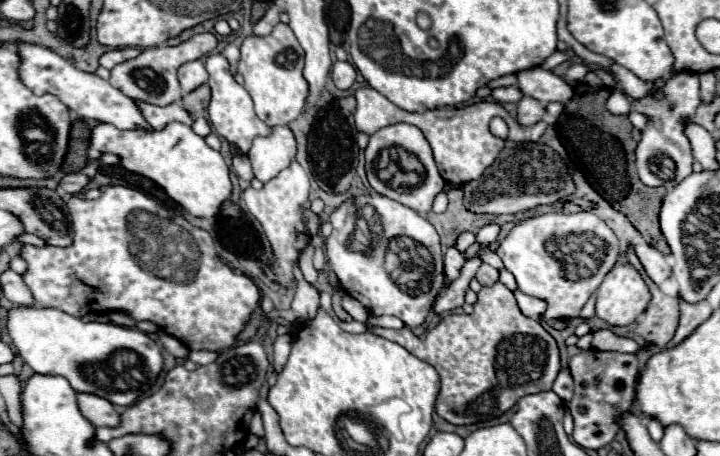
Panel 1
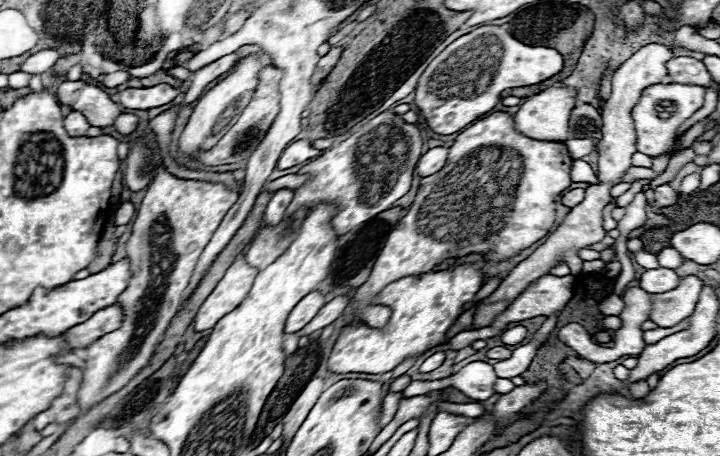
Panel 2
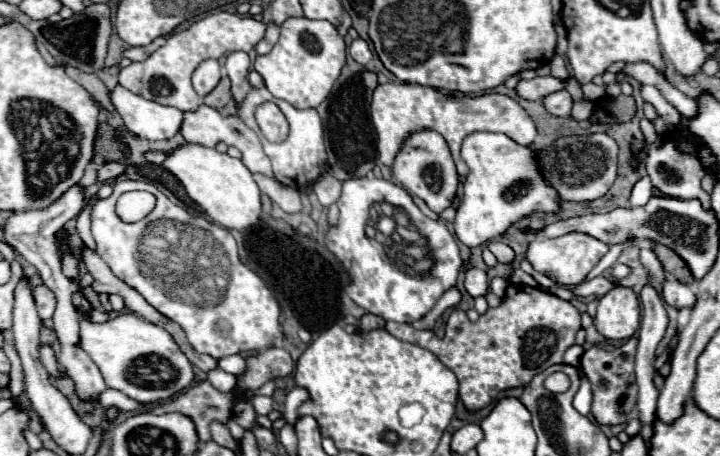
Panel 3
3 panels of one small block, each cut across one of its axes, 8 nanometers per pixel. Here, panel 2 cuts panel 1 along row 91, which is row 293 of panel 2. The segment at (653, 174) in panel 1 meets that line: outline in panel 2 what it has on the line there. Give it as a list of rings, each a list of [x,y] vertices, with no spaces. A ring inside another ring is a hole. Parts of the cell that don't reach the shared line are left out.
[[[684,276],[678,288],[664,294],[652,294],[650,320],[662,328],[670,328],[688,318],[694,312],[702,286],[704,284],[698,276]]]

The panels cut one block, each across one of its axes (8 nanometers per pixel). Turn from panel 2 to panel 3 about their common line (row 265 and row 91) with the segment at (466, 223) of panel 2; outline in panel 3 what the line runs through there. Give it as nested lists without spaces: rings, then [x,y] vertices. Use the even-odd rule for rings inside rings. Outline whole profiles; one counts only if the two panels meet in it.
[[[388,82],[388,84],[380,84],[374,90],[370,116],[378,134],[378,162],[392,166],[408,134],[416,134],[416,130],[436,130],[448,142],[452,158],[458,168],[458,176],[462,178],[468,174],[468,166],[460,158],[460,142],[468,134],[476,130],[502,130],[504,134],[508,134],[512,140],[520,144],[532,144],[536,138],[536,126],[532,118],[526,114],[526,110],[518,104],[518,100],[506,94],[494,94],[494,92],[470,98],[464,94],[460,96],[442,94],[436,88],[416,86],[408,82]]]

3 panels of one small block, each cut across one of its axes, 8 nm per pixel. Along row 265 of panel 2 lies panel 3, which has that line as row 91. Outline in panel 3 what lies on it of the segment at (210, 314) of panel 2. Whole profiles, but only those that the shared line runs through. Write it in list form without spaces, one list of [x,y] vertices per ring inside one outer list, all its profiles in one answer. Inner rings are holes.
[[[232,52],[226,60],[226,70],[232,80],[232,96],[236,102],[242,102],[248,90],[252,88],[248,84],[248,72],[252,66],[252,58],[248,52]]]

